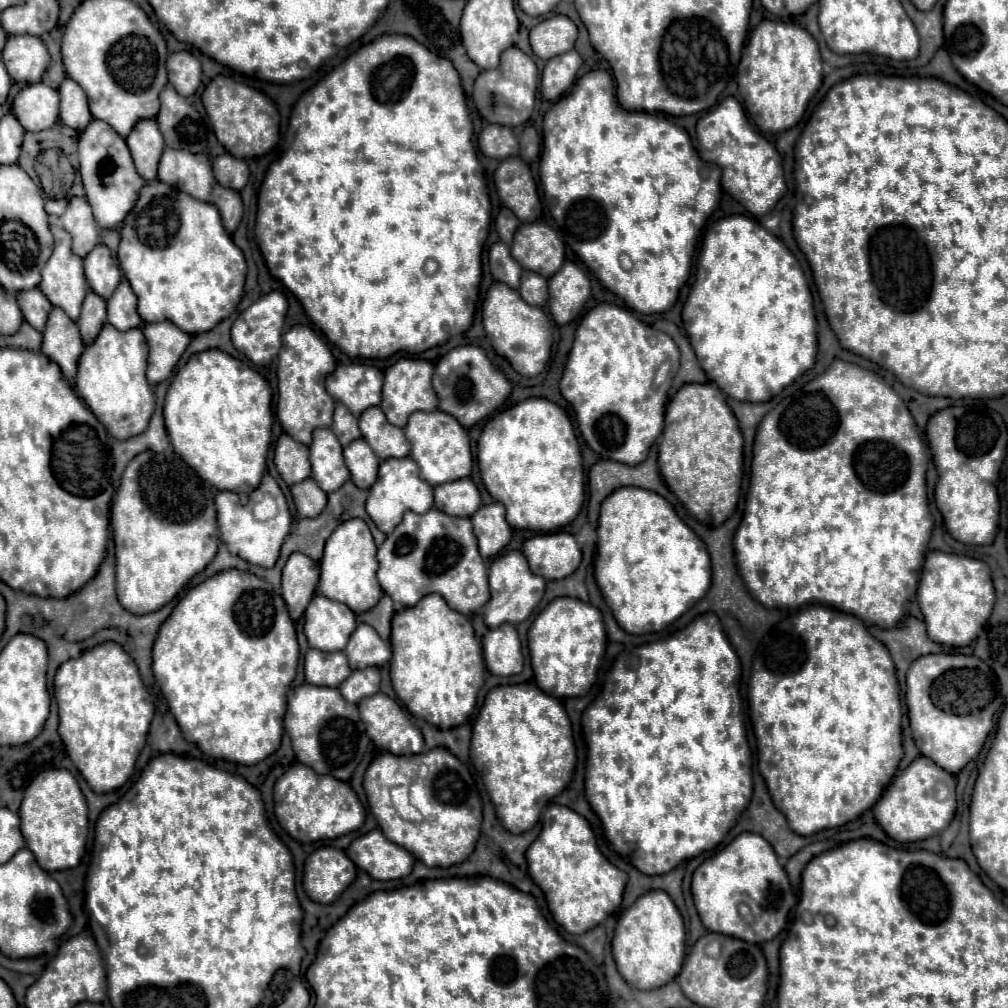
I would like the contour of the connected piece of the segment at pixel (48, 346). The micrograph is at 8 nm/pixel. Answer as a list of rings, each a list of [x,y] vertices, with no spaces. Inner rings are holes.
[[[55,307],[43,331],[41,353],[47,355],[51,361],[55,361],[61,367],[65,379],[71,381],[77,375],[77,361],[83,349],[85,345],[81,341],[77,323],[71,321],[63,309]]]

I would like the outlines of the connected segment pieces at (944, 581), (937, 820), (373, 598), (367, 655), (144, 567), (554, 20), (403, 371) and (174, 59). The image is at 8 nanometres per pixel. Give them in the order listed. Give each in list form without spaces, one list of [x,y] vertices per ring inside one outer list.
[[[929,551],[917,589],[917,603],[925,615],[927,633],[935,643],[947,647],[971,645],[995,605],[995,589],[989,565],[971,557]]]
[[[919,757],[905,771],[895,775],[893,783],[873,807],[873,815],[891,839],[899,843],[915,843],[941,833],[951,823],[955,809],[955,775],[933,765],[929,757]]]
[[[349,519],[341,523],[325,543],[325,555],[321,559],[321,579],[317,591],[333,601],[341,601],[353,609],[353,613],[365,613],[377,605],[383,591],[375,577],[377,559],[375,559],[375,541],[363,519]]]
[[[361,623],[351,635],[345,653],[349,657],[351,669],[381,667],[391,659],[391,645],[389,641],[383,641],[371,625]]]
[[[171,449],[165,453],[145,451],[131,459],[121,477],[121,487],[111,503],[111,527],[117,551],[117,597],[119,603],[135,615],[153,613],[167,605],[213,561],[219,547],[213,487],[201,481],[197,473]]]
[[[553,15],[531,29],[533,53],[543,61],[573,49],[575,39],[577,39],[577,27],[565,15]]]
[[[399,359],[393,367],[387,369],[385,383],[383,383],[381,409],[389,423],[393,423],[397,427],[405,427],[411,413],[437,409],[437,395],[433,391],[431,377],[433,377],[433,365],[425,359]]]
[[[187,51],[171,53],[167,59],[169,83],[181,93],[183,97],[195,95],[197,87],[201,85],[201,63]]]

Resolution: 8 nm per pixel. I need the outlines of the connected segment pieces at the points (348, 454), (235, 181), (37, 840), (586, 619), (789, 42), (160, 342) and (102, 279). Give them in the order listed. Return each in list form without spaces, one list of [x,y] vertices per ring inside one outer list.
[[[357,439],[343,449],[343,457],[345,465],[351,471],[351,481],[359,489],[369,489],[377,479],[377,467],[379,467],[379,459],[369,449],[369,445],[363,439]]]
[[[223,153],[213,161],[213,173],[215,173],[215,179],[223,187],[229,187],[233,191],[241,191],[245,187],[245,183],[249,181],[247,163],[229,153]]]
[[[49,769],[37,775],[25,791],[19,817],[23,839],[27,847],[33,851],[41,869],[53,873],[73,869],[79,865],[87,843],[89,811],[79,783],[67,769]]]
[[[573,597],[553,599],[533,621],[527,641],[535,681],[545,693],[557,699],[587,695],[597,681],[599,663],[605,657],[607,645],[603,615],[597,607]]]
[[[761,21],[743,51],[737,67],[739,93],[749,119],[761,133],[781,133],[795,127],[803,117],[807,103],[823,81],[823,63],[817,41],[799,25],[783,21]]]
[[[171,321],[147,323],[143,327],[143,333],[149,345],[147,379],[151,385],[157,385],[171,375],[173,367],[177,365],[183,351],[187,349],[191,335],[181,331]]]
[[[103,243],[85,257],[85,277],[89,287],[103,299],[109,299],[121,283],[121,271]]]

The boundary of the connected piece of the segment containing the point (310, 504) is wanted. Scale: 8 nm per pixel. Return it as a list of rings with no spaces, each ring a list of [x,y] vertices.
[[[305,479],[291,487],[291,495],[299,517],[317,517],[327,505],[327,493],[313,479]]]

